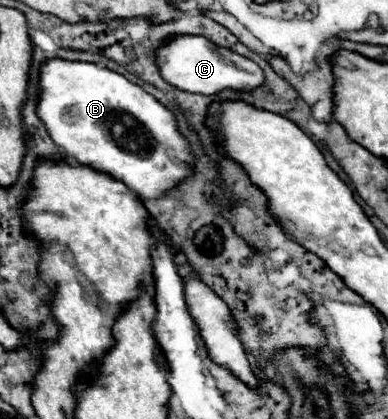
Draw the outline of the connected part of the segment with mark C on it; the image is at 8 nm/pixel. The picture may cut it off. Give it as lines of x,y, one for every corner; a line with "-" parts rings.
175,36
173,40
167,40
163,48
159,48
157,58
163,78
171,86
185,92
213,96
225,88
231,88
235,92
253,92
265,84
265,74
253,60
229,48
221,48
203,36

